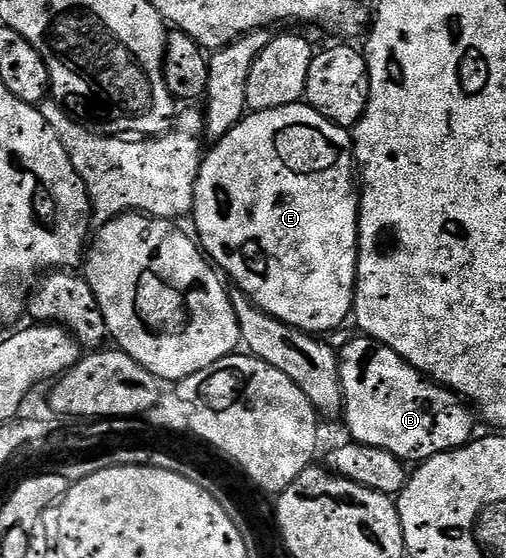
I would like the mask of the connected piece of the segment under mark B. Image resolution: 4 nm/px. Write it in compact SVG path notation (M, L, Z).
M366 336L358 337L352 337L338 351L343 389L341 418L347 421L347 430L351 433L348 435L354 441L393 452L393 456L407 464L424 462L426 458L456 450L472 441L477 418L470 405L426 378L393 352L393 348Z

